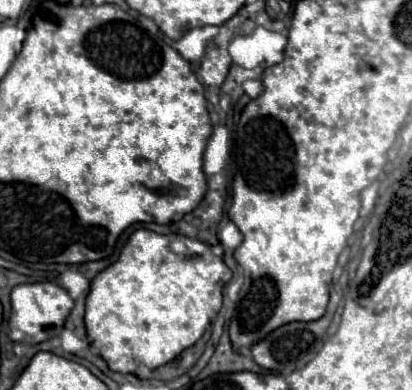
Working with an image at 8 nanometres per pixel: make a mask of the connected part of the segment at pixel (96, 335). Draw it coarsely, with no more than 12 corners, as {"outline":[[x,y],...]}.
{"outline":[[135,230],[91,282],[113,372],[173,362],[231,280],[211,248]]}

